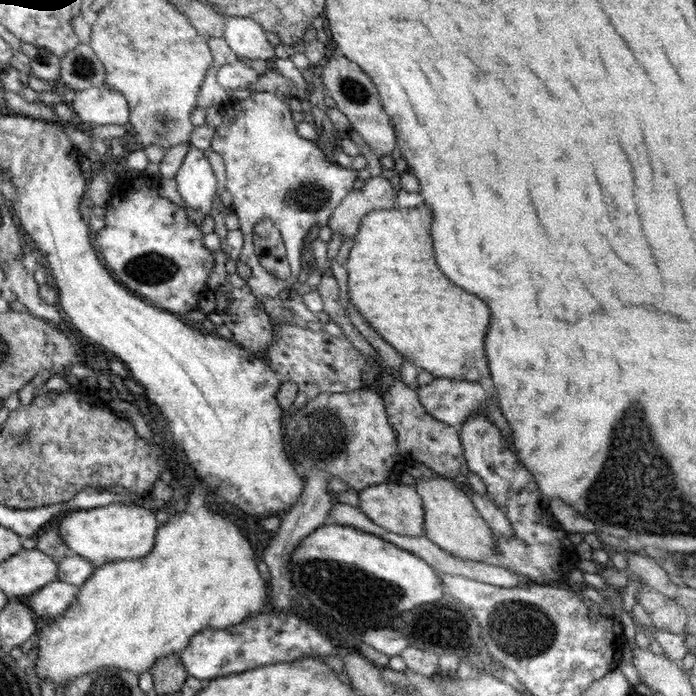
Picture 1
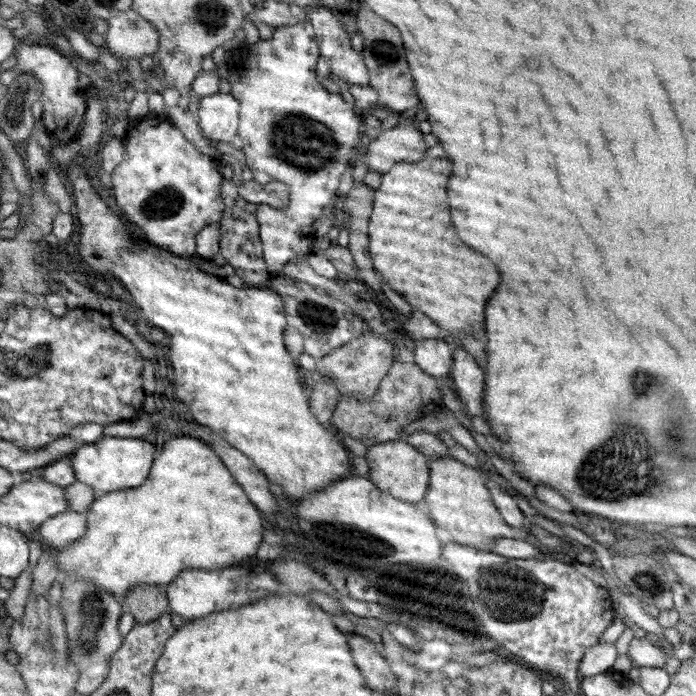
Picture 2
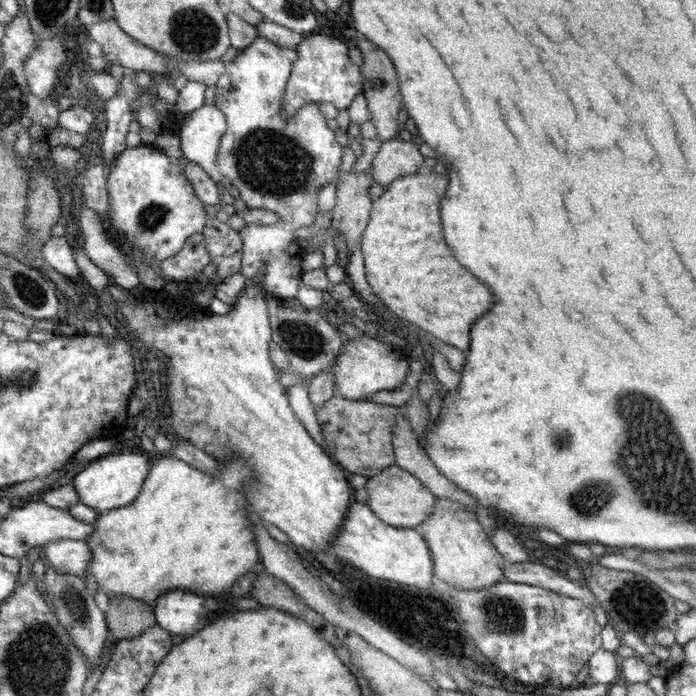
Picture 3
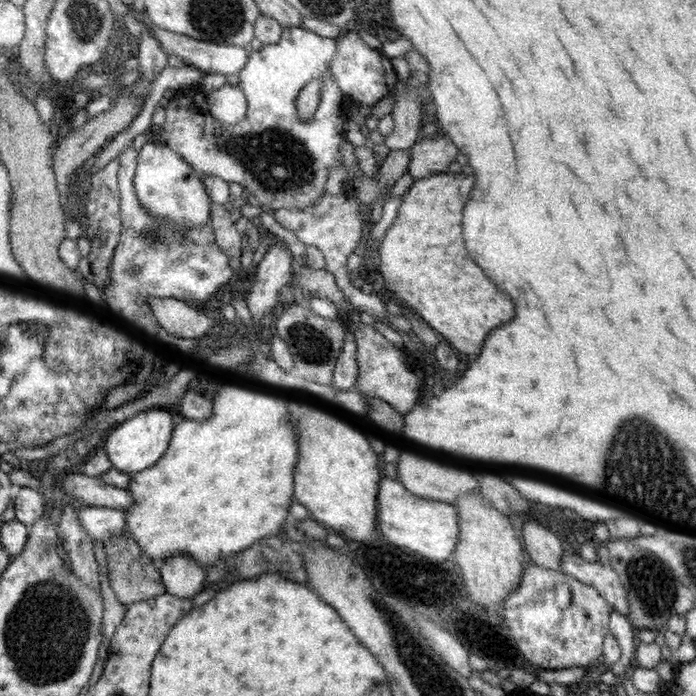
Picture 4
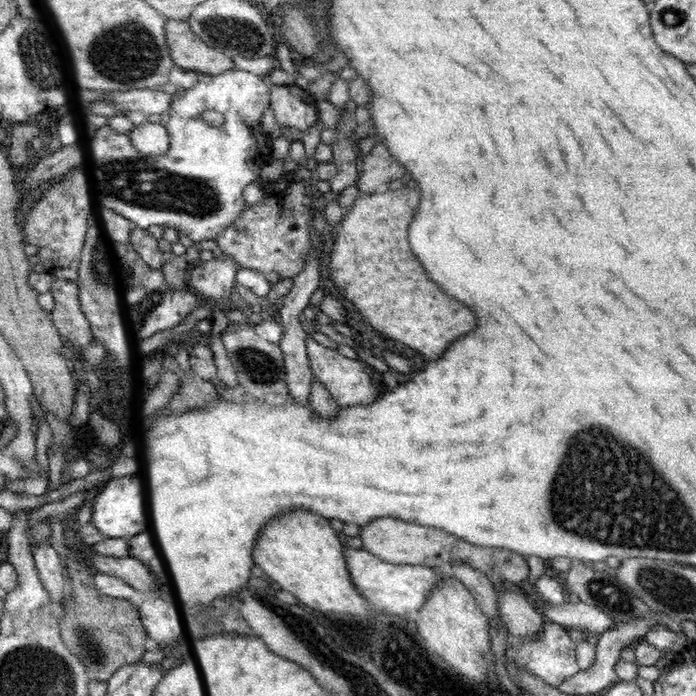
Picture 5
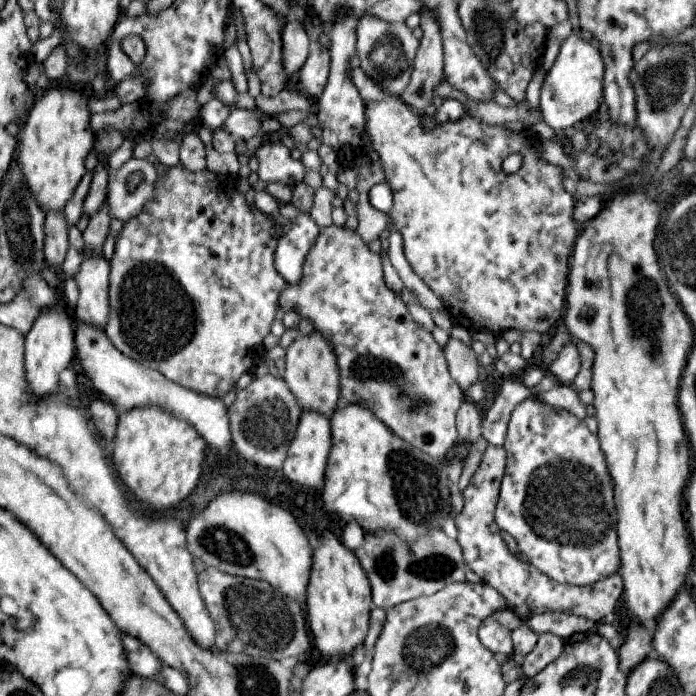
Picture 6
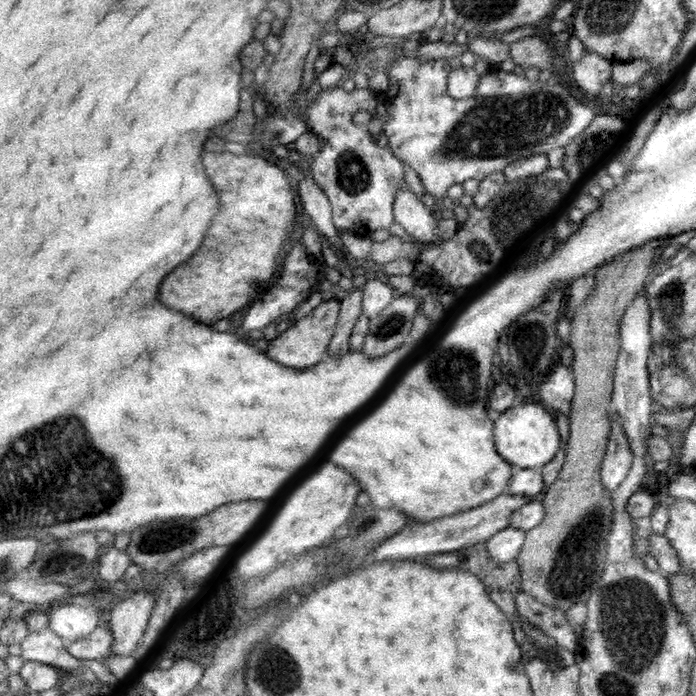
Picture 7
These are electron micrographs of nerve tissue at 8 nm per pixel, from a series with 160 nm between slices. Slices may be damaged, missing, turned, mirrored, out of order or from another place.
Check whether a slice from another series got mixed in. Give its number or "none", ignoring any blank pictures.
6

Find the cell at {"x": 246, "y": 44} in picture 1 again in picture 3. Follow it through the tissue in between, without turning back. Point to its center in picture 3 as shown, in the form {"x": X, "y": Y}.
{"x": 277, "y": 3}

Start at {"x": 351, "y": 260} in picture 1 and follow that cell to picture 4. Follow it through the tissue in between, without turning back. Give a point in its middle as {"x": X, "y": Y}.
{"x": 423, "y": 260}

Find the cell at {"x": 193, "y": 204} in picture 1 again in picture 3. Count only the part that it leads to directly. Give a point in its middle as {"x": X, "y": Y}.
{"x": 201, "y": 132}

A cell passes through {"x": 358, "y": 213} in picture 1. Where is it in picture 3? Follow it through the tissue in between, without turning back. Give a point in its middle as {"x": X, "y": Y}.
{"x": 396, "y": 159}

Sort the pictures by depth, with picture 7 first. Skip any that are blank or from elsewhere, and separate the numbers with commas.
7, 5, 4, 3, 2, 1

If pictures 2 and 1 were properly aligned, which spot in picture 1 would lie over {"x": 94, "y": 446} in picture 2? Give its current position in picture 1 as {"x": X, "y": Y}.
{"x": 101, "y": 510}

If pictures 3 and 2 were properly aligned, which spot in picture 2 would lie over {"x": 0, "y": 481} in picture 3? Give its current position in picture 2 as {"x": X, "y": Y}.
{"x": 15, "y": 456}

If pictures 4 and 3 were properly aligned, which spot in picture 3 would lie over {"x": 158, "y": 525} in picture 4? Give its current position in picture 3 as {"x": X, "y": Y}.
{"x": 147, "y": 556}

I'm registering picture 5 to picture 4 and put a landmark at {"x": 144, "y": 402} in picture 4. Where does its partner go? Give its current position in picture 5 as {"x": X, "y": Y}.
{"x": 118, "y": 474}

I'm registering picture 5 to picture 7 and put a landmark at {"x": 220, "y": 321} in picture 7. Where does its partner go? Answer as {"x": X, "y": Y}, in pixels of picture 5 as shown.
{"x": 431, "y": 351}

